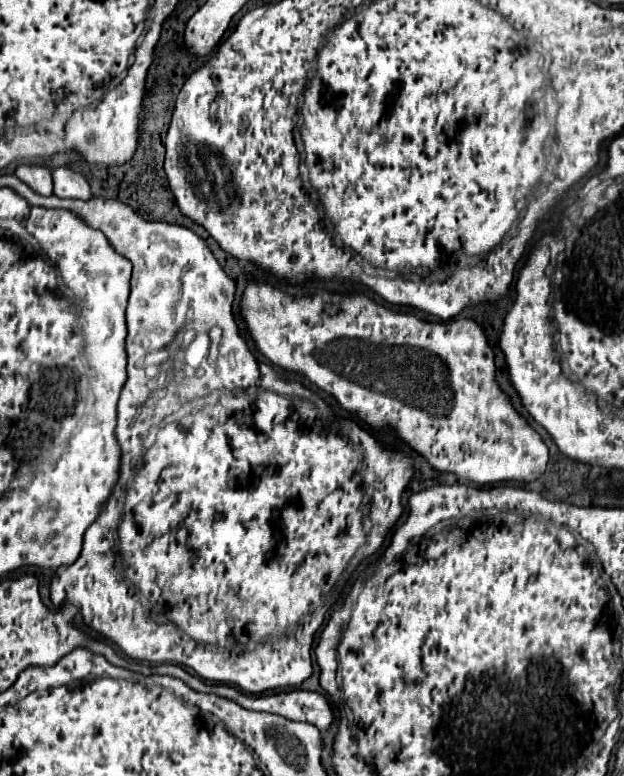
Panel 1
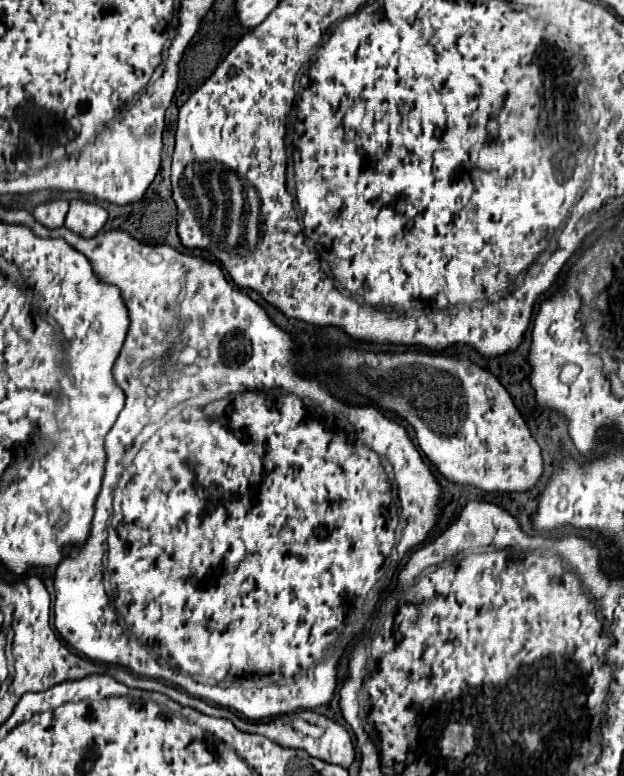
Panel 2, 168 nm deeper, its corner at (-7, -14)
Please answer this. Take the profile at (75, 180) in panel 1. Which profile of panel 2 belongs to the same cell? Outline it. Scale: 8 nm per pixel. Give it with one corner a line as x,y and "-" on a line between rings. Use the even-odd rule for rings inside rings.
74,199
74,201
70,201
70,211
66,215
64,225
70,231
76,231
80,237
88,239
88,237
96,235
104,227
106,219
108,219
108,213
100,205

